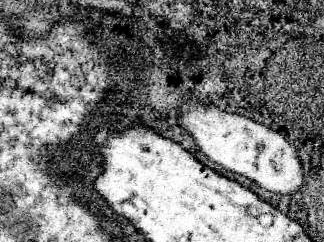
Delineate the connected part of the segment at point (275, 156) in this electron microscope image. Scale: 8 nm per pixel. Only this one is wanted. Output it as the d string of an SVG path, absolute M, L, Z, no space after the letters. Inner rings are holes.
M184 102L180 104L180 122L188 134L194 136L198 148L224 170L246 176L268 192L294 194L304 182L302 164L294 152L294 146L276 130L258 124L250 118L228 114L218 108L206 108L204 104Z

